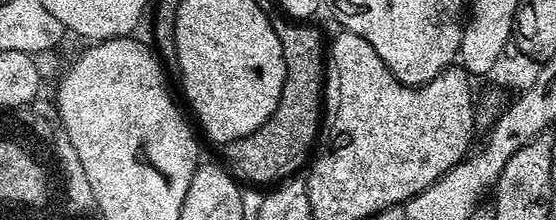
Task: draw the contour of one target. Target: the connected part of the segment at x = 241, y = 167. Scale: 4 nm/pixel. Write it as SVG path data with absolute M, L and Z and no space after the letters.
M279 26L275 29L277 38L281 38L281 50L285 54L285 66L287 67L285 86L281 90L277 110L273 110L271 116L260 123L256 132L226 145L227 161L225 161L225 164L236 181L244 182L243 180L248 180L251 184L271 186L276 182L282 182L294 177L298 173L295 171L299 167L302 169L308 163L309 157L316 147L325 95L325 40L323 44L322 34L315 28L307 28L311 26L291 27L295 28L282 28L282 26Z

